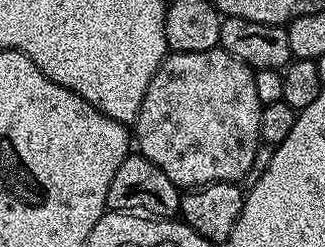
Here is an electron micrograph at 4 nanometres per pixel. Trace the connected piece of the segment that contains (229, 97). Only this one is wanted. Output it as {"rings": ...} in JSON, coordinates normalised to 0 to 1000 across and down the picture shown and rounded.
{"rings":[[[677,186],[622,211],[523,206],[465,316],[465,348],[452,348],[440,429],[428,429],[415,490],[418,611],[489,672],[548,769],[751,733],[791,599],[809,579],[797,526],[809,425],[797,381],[785,381],[778,300],[782,279]]]}

